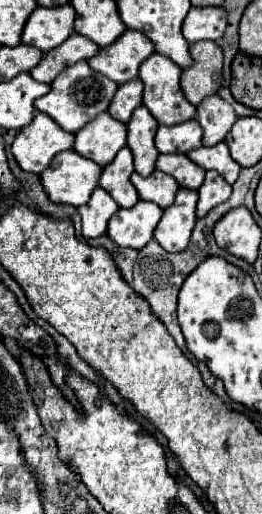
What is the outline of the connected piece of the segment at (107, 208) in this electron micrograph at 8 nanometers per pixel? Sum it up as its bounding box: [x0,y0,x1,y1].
[77,186,119,238]

